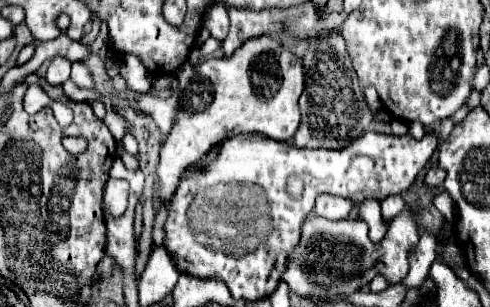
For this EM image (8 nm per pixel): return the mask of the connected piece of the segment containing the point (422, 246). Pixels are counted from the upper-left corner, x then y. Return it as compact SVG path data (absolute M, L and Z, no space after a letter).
M420 231L416 247L410 249L412 251L412 255L410 255L410 273L404 279L404 285L408 289L412 289L412 287L418 289L422 285L422 281L426 279L426 275L430 271L430 265L436 261L434 243L436 243L436 237L430 231Z

